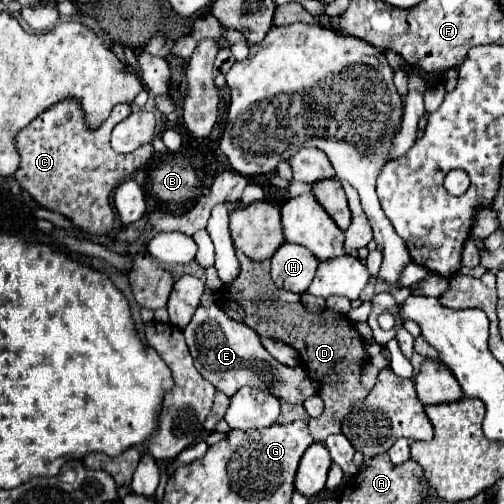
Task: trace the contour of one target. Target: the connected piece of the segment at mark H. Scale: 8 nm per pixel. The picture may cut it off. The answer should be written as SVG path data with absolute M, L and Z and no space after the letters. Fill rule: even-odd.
M284 242L272 256L272 280L290 292L306 292L318 268L318 258L300 244Z

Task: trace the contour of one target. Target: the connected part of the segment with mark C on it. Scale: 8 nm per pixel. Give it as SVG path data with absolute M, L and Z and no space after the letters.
M60 102L44 114L40 114L26 130L16 138L18 152L22 156L16 180L28 194L44 208L54 210L70 218L78 228L90 234L108 234L118 222L112 210L112 192L122 182L144 168L154 154L150 144L140 146L130 154L116 154L110 146L110 132L116 124L128 118L132 112L130 104L114 106L108 120L94 132L84 124L82 110L74 102Z

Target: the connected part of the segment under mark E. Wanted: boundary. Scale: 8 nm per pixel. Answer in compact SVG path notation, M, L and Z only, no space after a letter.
M216 304L210 306L198 306L194 318L190 320L190 324L184 328L184 336L186 336L186 344L190 348L190 354L194 358L194 366L196 370L216 386L216 390L224 392L226 396L234 396L234 392L238 392L238 388L242 386L256 386L256 388L268 388L276 398L286 400L288 404L304 404L306 398L314 396L314 382L310 380L308 372L304 368L290 368L280 364L276 358L272 358L264 346L260 344L260 336L246 324L234 322L230 320L220 308L216 308Z

